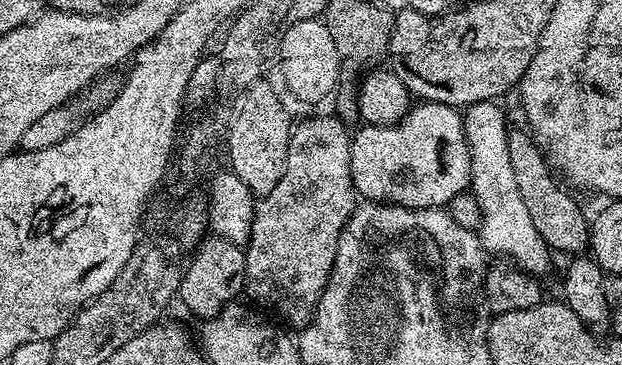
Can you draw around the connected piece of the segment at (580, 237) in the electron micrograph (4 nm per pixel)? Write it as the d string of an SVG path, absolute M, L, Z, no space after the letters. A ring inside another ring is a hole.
M510 128L509 150L511 167L515 170L515 184L519 186L519 195L523 195L523 203L531 214L531 223L535 223L535 231L539 231L545 244L554 250L562 249L563 252L569 253L568 255L584 254L591 245L590 218L585 218L584 211L569 195L570 190L555 176L550 162L541 152L536 140L522 129Z

